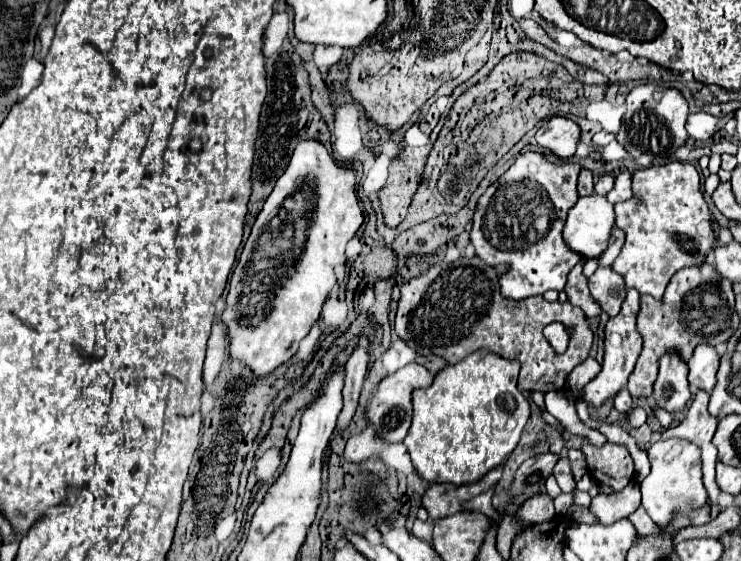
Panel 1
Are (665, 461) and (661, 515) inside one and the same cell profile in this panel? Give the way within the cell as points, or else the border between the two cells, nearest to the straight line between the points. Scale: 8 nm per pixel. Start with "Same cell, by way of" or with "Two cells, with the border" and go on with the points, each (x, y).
Same cell, by way of (660, 488)

